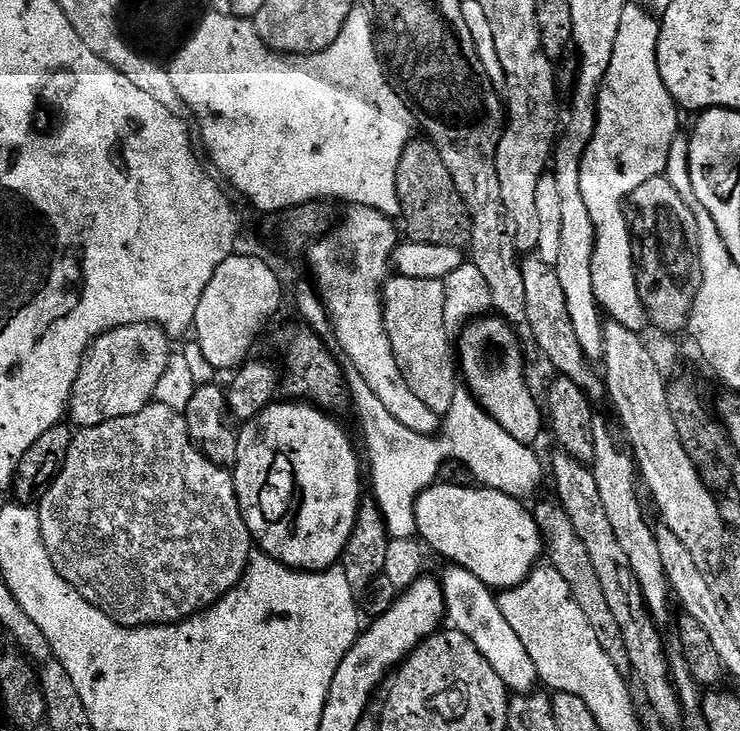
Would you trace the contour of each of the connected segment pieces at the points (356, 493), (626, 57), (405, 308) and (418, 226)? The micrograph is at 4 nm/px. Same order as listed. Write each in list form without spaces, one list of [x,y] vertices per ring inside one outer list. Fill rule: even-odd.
[[[273,402],[262,414],[258,414],[253,420],[239,429],[236,441],[238,442],[238,454],[234,465],[234,479],[236,481],[236,497],[240,503],[240,509],[244,515],[244,521],[248,527],[253,541],[258,545],[259,551],[266,556],[273,556],[279,564],[288,568],[295,568],[302,572],[323,572],[335,565],[343,557],[344,547],[348,545],[348,539],[352,533],[352,526],[356,520],[356,511],[360,508],[362,493],[360,493],[360,460],[356,457],[356,448],[352,445],[350,437],[344,433],[344,428],[336,420],[331,420],[327,411],[321,410],[311,402]]]
[[[628,2],[625,6],[624,13],[622,14],[621,25],[618,27],[618,36],[615,39],[614,43],[614,52],[613,57],[610,61],[609,69],[606,70],[604,81],[601,82],[600,90],[596,96],[596,129],[594,130],[593,140],[590,141],[588,149],[585,150],[585,154],[583,156],[583,160],[581,162],[581,190],[582,190],[582,198],[586,202],[586,209],[590,212],[590,218],[593,219],[594,230],[596,231],[596,245],[594,246],[594,254],[593,254],[593,286],[594,286],[594,295],[596,296],[596,300],[600,303],[601,309],[607,314],[607,317],[615,324],[620,324],[624,329],[629,329],[631,332],[639,333],[642,331],[641,329],[645,326],[647,327],[648,319],[647,312],[644,308],[644,303],[642,302],[642,298],[640,297],[640,282],[638,279],[638,268],[634,263],[634,252],[632,256],[632,232],[628,229],[628,220],[624,217],[624,204],[626,208],[626,201],[631,197],[632,192],[634,190],[638,190],[638,186],[642,186],[642,182],[646,182],[646,178],[654,178],[655,176],[661,175],[665,171],[664,167],[668,164],[668,169],[666,169],[666,175],[668,181],[670,182],[670,186],[674,186],[674,190],[678,190],[678,194],[682,194],[682,202],[686,202],[687,204],[692,204],[694,197],[692,194],[692,183],[690,182],[690,140],[687,135],[684,136],[676,136],[676,131],[680,128],[680,116],[681,113],[678,111],[678,105],[675,100],[673,100],[672,95],[670,94],[670,90],[666,90],[666,86],[662,82],[662,74],[658,70],[658,58],[656,57],[656,51],[658,50],[658,38],[660,37],[660,20],[657,17],[652,16],[650,13],[644,11],[643,8],[640,7],[639,3],[636,2]]]
[[[399,274],[389,275],[382,289],[384,308],[384,334],[390,340],[392,354],[397,360],[402,378],[415,397],[441,418],[448,415],[458,391],[456,374],[452,366],[452,348],[448,345],[448,324],[446,319],[446,290],[443,280],[408,278]]]
[[[414,142],[407,146],[396,171],[396,193],[400,199],[400,216],[408,231],[407,239],[414,243],[467,249],[472,243],[472,216],[438,150],[431,142],[423,143]]]

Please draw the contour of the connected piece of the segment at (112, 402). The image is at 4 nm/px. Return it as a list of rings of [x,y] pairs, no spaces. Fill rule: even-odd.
[[[157,324],[118,326],[92,341],[80,363],[78,378],[68,400],[66,412],[70,420],[72,416],[71,423],[77,429],[102,426],[102,422],[114,422],[114,418],[138,414],[138,410],[153,403],[155,388],[170,357],[168,343],[168,333]],[[84,392],[88,396],[96,396],[96,400],[87,400]]]

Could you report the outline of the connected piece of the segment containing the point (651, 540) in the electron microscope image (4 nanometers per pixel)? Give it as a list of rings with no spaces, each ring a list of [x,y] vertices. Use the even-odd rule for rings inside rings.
[[[600,422],[593,423],[592,433],[594,434],[594,458],[590,461],[590,467],[594,478],[598,482],[598,494],[602,498],[602,506],[606,510],[606,515],[610,517],[610,526],[622,546],[622,551],[626,553],[626,558],[630,561],[630,570],[634,570],[634,578],[638,578],[638,586],[644,595],[645,603],[648,604],[649,612],[657,621],[663,622],[668,616],[670,589],[666,578],[666,570],[662,568],[662,557],[658,554],[658,542],[656,541],[653,525],[648,525],[648,516],[644,513],[643,502],[640,501],[641,489],[638,487],[638,469],[635,459],[625,451],[622,444],[622,449],[620,449],[619,442],[612,437],[612,432],[606,425],[600,424]]]

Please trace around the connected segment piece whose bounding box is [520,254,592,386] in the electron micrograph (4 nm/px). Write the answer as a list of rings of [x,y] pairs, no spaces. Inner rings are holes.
[[[532,254],[521,263],[522,283],[526,285],[526,318],[532,331],[532,339],[538,342],[542,354],[550,358],[553,369],[559,375],[570,378],[581,386],[587,385],[592,372],[590,361],[584,355],[582,346],[578,346],[578,336],[574,334],[574,322],[570,322],[570,310],[566,310],[566,296],[558,280],[555,267],[542,262],[539,256]]]

